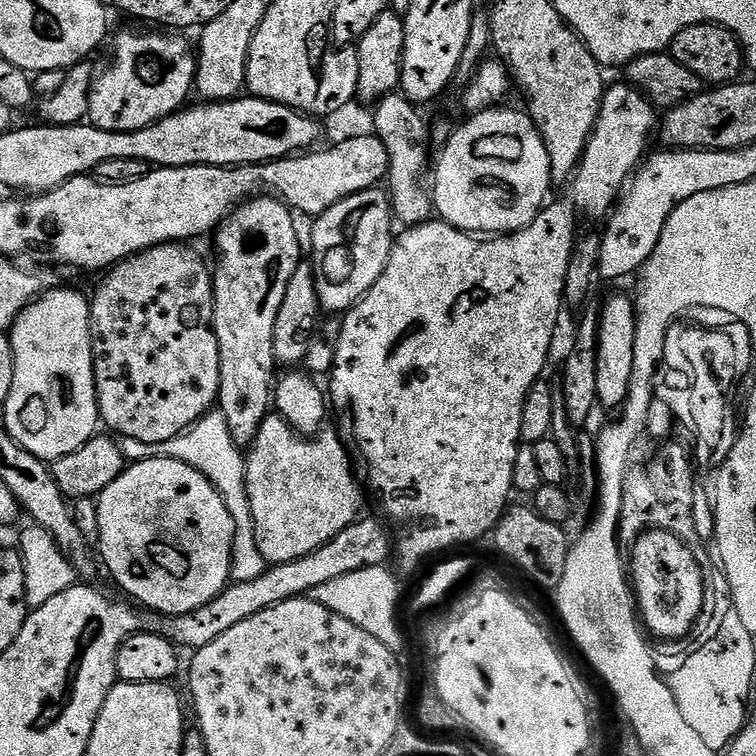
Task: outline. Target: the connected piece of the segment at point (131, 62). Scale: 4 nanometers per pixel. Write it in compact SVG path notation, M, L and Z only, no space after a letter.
M148 30L152 32L124 32L116 40L116 53L112 56L112 65L105 70L104 73L95 77L92 85L92 97L88 100L88 120L95 128L102 130L110 130L111 132L133 132L134 130L142 130L146 126L150 126L154 122L158 122L162 118L169 116L171 112L179 112L181 108L189 103L188 95L191 97L194 92L196 82L196 65L198 63L197 53L194 51L194 44L187 40L187 35L173 34L168 30Z

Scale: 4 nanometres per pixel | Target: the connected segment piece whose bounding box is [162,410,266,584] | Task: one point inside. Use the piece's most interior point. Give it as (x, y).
(208, 446)

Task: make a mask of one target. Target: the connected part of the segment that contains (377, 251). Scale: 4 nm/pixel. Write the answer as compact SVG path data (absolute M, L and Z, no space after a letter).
M377 186L347 196L315 217L313 224L316 225L312 228L310 263L320 307L328 314L343 314L372 289L386 270L394 243L394 217L389 193Z

